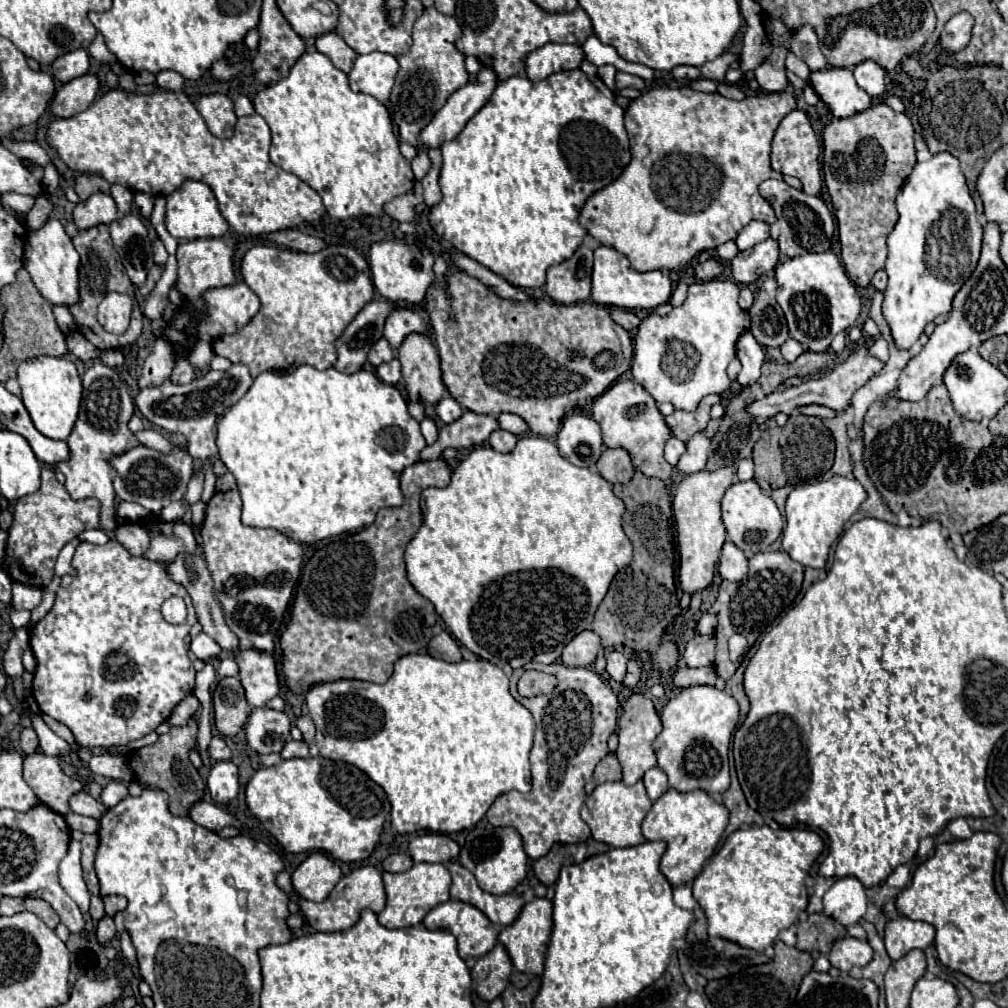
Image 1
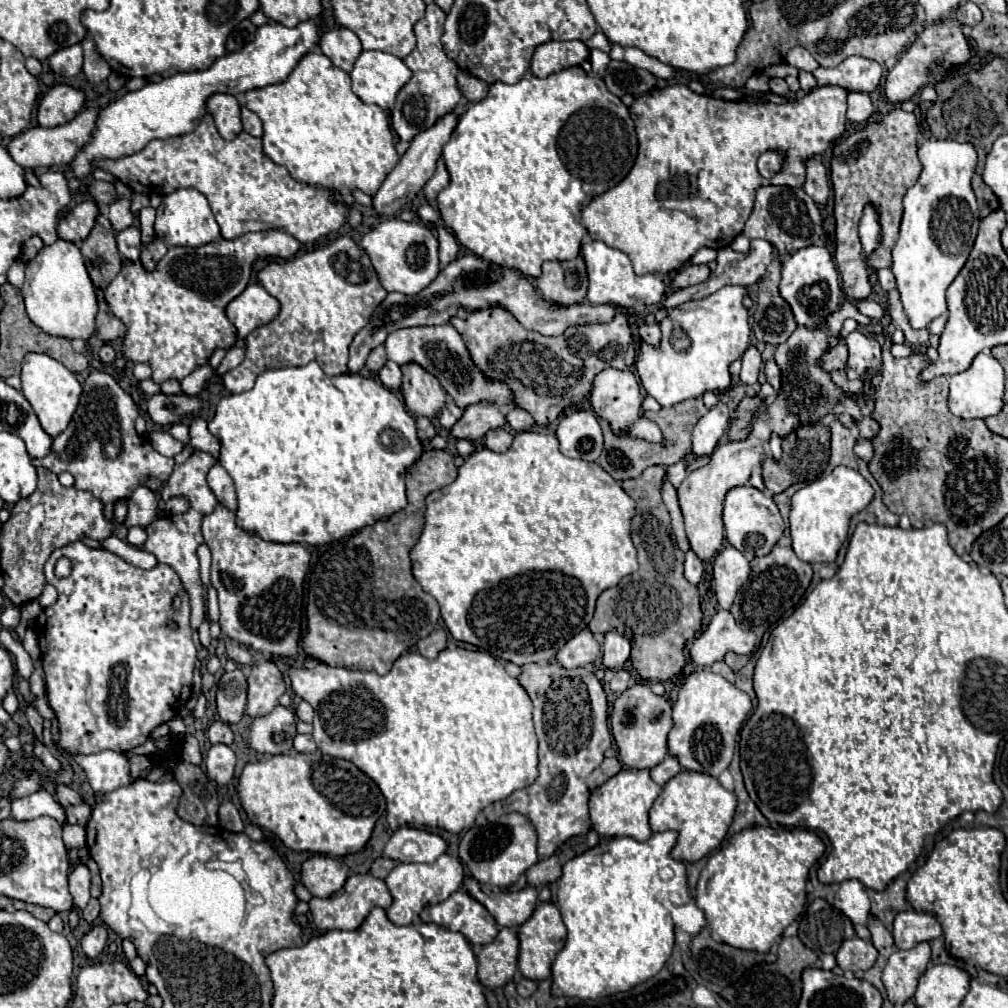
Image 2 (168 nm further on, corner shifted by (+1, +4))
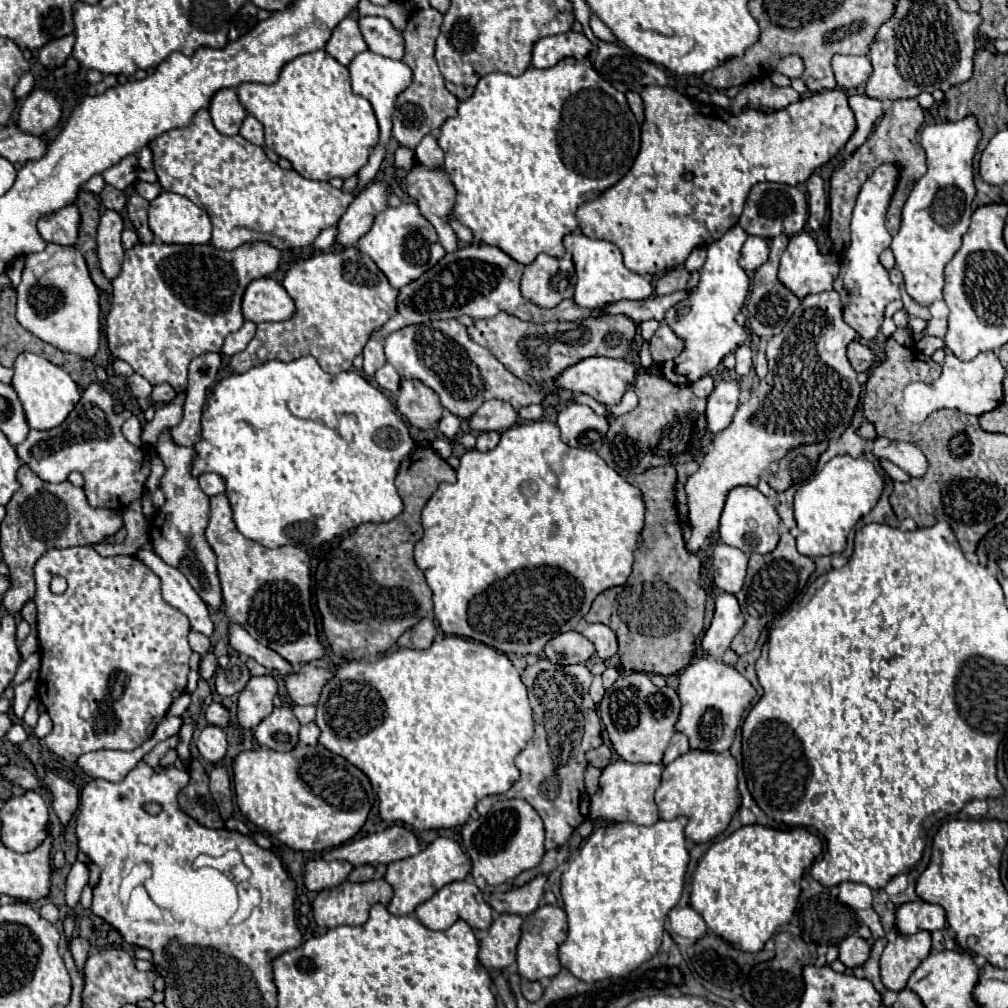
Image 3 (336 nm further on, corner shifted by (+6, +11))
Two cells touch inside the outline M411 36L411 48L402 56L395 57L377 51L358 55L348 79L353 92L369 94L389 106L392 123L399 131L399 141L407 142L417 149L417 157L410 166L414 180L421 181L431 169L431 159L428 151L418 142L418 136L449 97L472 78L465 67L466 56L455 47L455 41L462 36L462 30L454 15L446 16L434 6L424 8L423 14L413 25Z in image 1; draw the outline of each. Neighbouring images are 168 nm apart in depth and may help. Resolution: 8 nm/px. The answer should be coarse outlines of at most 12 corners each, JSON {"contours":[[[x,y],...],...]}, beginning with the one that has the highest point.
{"contours":[[[424,8],[387,106],[399,141],[431,159],[418,136],[472,78],[455,47],[454,15]],[[392,54],[358,55],[351,90],[387,104],[399,63]]]}

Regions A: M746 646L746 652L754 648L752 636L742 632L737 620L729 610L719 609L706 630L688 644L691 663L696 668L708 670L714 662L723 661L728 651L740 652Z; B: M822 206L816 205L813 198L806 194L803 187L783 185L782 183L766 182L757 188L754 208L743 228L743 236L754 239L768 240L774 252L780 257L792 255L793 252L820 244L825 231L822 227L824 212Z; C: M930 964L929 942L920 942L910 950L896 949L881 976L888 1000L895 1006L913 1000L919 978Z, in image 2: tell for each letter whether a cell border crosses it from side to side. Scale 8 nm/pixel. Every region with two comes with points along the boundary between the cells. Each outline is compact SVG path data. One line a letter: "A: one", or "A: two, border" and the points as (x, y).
A: one
B: one
C: one

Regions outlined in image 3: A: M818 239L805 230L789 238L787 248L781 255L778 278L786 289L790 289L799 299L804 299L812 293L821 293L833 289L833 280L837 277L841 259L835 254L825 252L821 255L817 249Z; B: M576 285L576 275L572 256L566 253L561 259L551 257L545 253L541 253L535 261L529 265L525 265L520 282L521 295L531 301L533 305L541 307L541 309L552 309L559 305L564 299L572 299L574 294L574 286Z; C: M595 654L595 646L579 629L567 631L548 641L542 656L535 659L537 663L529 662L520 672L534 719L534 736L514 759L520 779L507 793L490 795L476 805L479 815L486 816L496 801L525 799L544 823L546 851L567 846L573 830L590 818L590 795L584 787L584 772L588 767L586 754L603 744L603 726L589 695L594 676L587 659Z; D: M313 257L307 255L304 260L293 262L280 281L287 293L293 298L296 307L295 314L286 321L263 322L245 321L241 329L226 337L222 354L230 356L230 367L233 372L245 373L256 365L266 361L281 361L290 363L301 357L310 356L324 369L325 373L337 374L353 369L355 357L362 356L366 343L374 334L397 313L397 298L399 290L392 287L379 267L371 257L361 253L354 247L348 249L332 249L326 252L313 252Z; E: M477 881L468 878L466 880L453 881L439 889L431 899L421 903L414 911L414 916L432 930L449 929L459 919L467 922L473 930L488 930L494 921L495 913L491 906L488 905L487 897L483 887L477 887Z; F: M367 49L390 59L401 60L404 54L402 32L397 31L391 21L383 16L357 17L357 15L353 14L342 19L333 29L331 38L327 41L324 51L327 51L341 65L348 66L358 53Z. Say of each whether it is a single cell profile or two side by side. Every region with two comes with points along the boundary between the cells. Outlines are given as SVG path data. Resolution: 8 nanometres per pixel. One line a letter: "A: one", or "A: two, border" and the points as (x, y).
A: one
B: one
C: two, border (541, 656), (554, 664), (586, 664)
D: two, border (257, 324), (254, 334), (244, 349), (236, 352), (231, 357)
E: one
F: two, border (358, 17), (358, 26), (368, 48)

